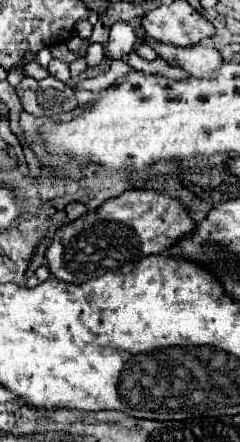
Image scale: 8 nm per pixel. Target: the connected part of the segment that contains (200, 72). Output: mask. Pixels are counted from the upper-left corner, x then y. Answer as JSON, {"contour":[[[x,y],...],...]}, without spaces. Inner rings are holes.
{"contour":[[[199,43],[197,47],[171,47],[171,45],[159,45],[159,55],[163,59],[175,59],[179,67],[183,67],[189,75],[197,79],[213,79],[217,75],[217,67],[221,67],[223,57],[215,47],[209,47],[207,43]]]}

